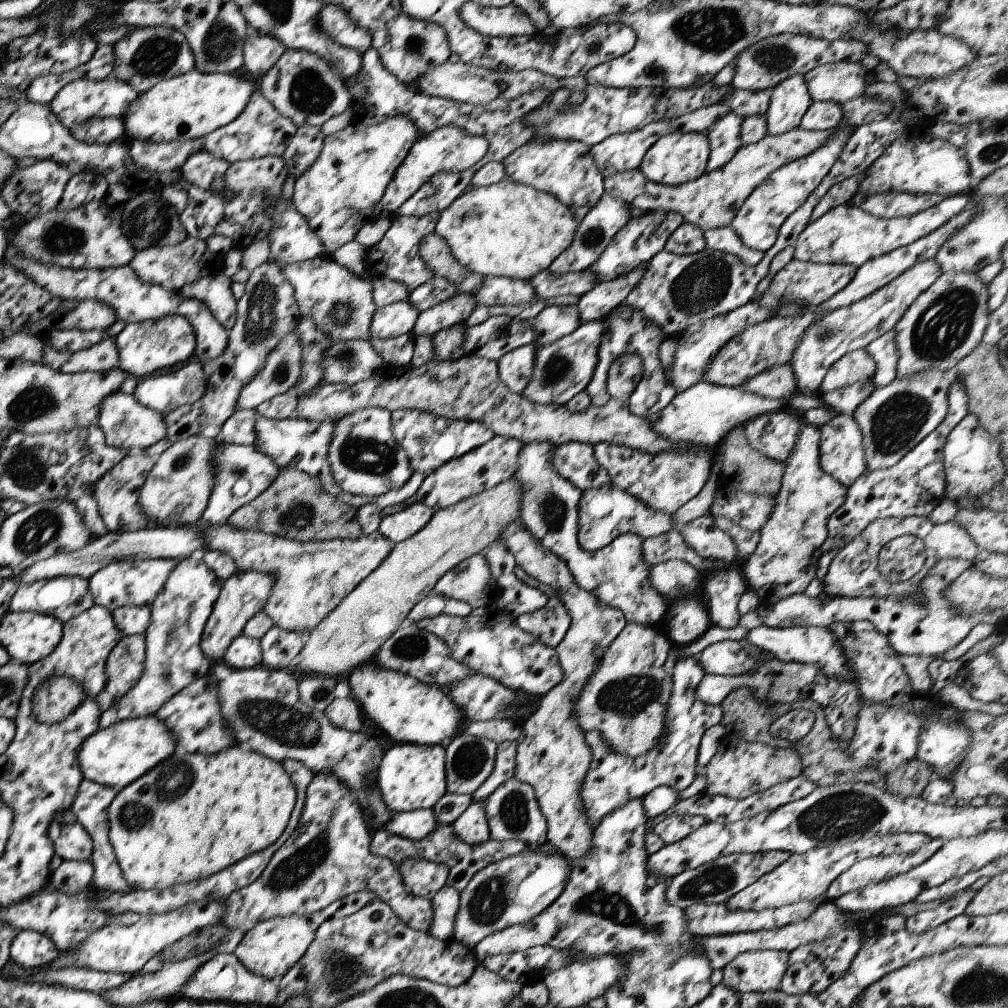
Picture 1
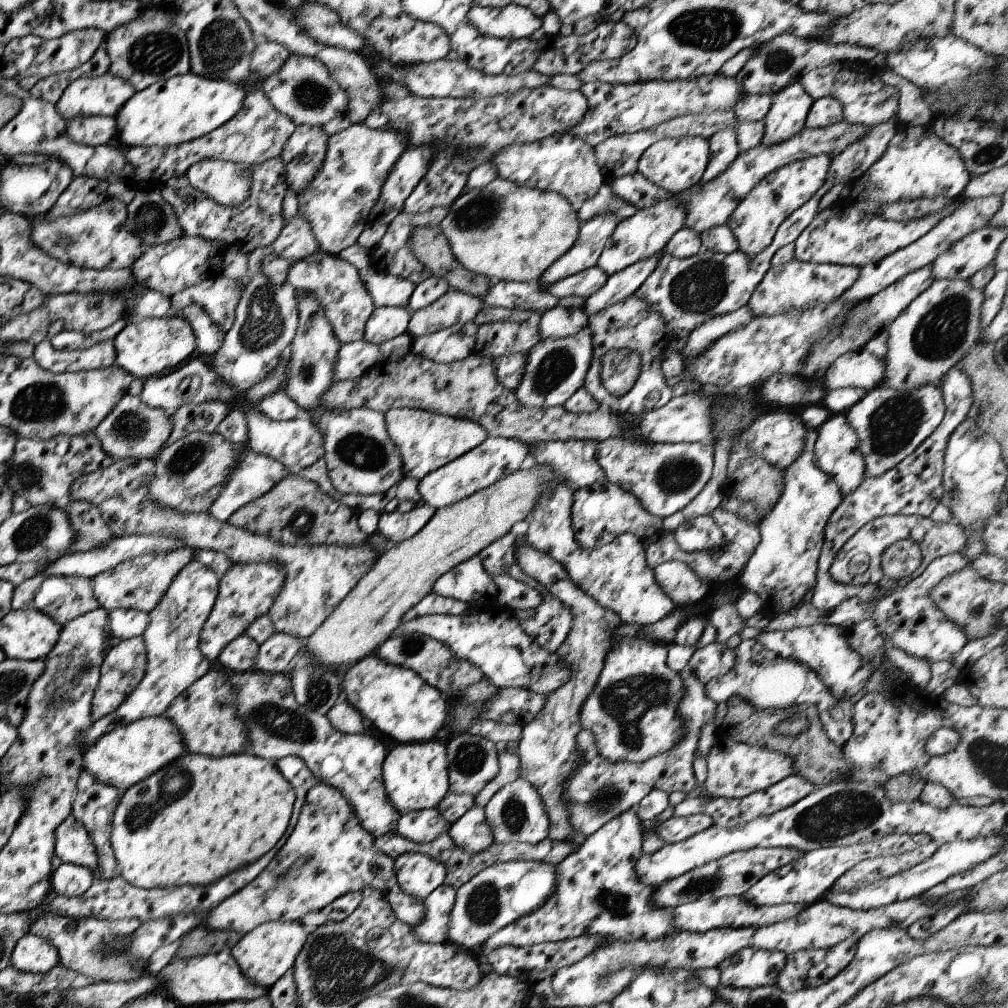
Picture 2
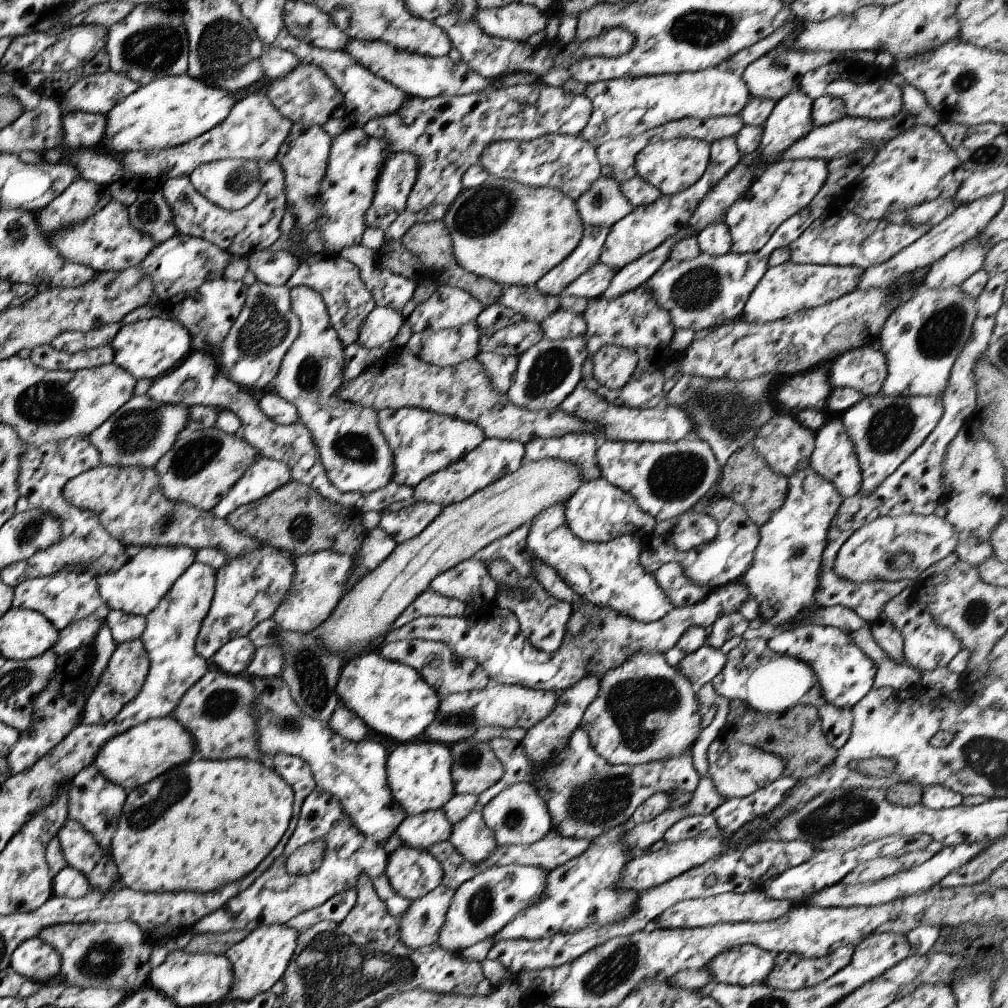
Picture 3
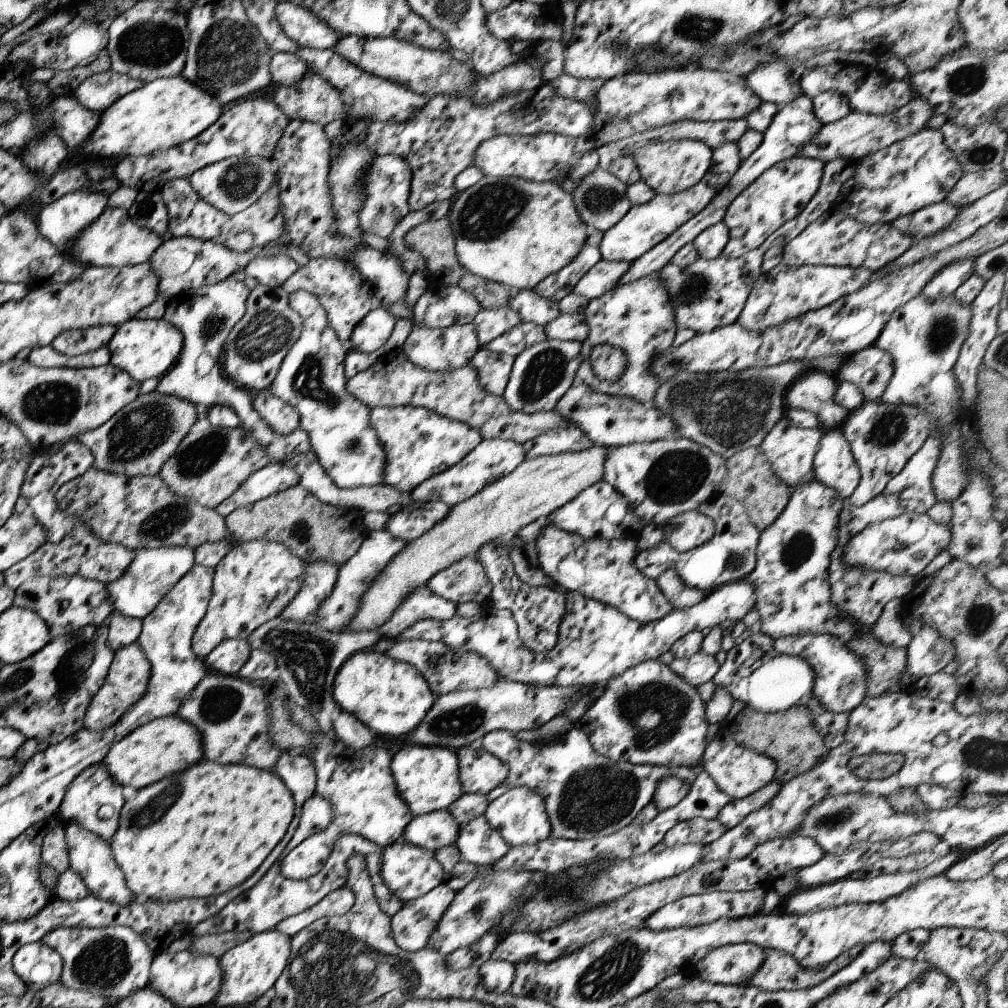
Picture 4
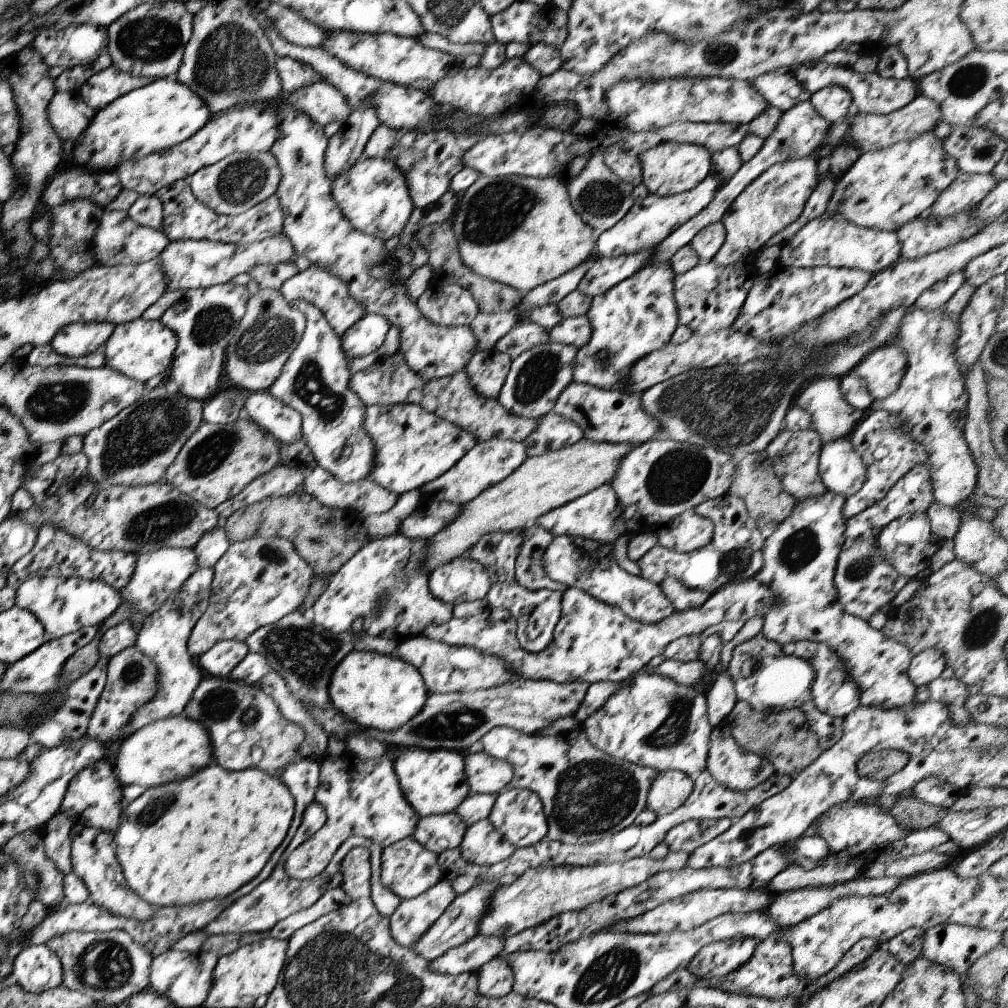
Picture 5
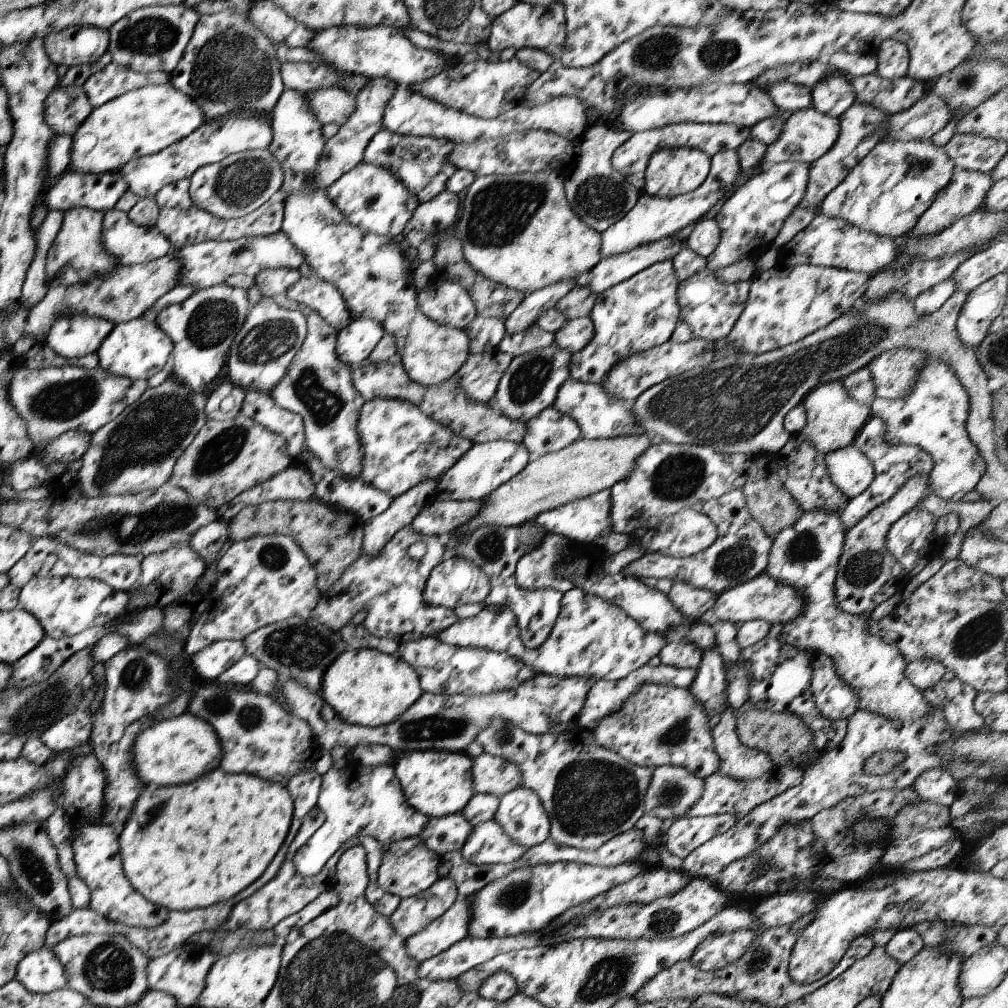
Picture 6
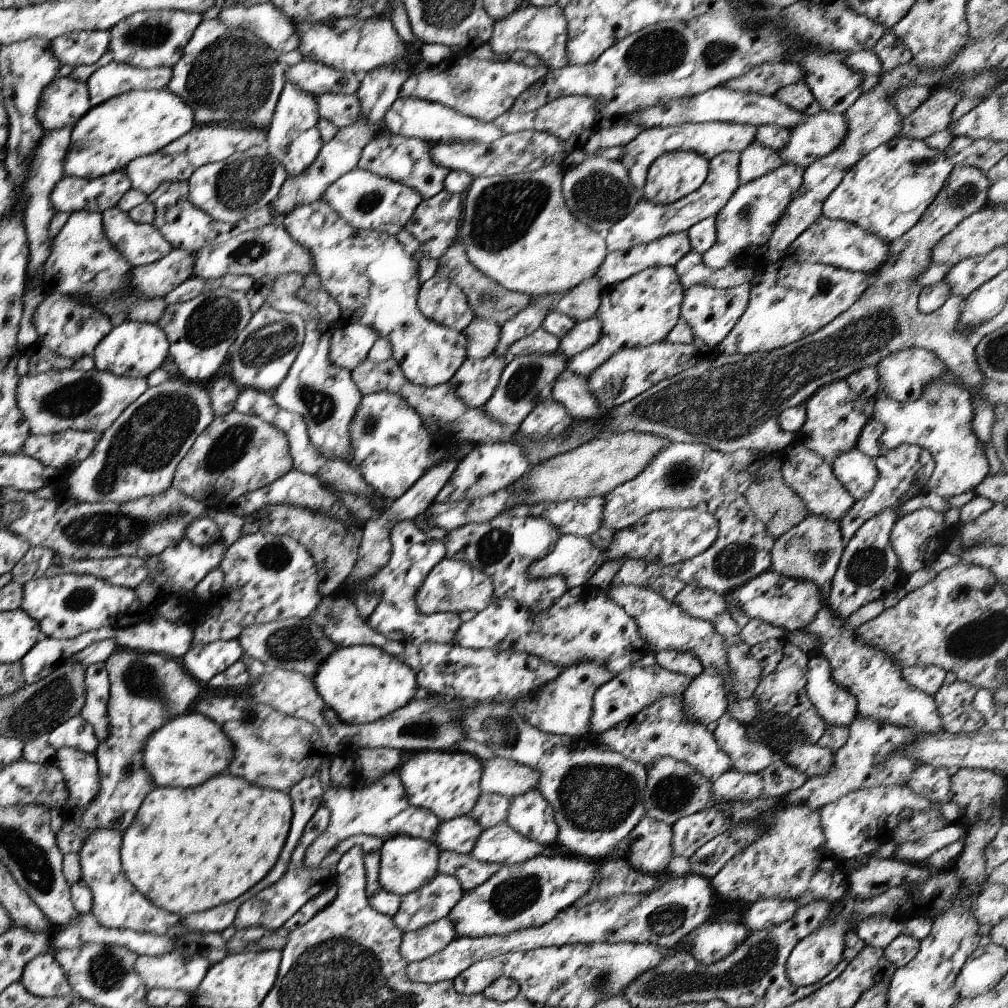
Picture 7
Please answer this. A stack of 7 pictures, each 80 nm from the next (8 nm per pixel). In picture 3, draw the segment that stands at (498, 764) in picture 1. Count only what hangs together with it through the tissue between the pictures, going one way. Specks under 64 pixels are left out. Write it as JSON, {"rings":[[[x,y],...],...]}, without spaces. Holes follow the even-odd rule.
{"rings":[[[580,726],[567,739],[565,746],[554,754],[541,769],[534,771],[529,757],[520,743],[513,744],[508,738],[488,740],[494,755],[502,764],[501,778],[487,790],[477,795],[476,806],[481,809],[496,794],[515,783],[529,783],[544,799],[551,824],[562,837],[592,840],[600,834],[627,824],[633,811],[655,793],[691,793],[698,783],[698,774],[691,765],[690,750],[681,756],[651,761],[638,765],[609,765],[590,745],[588,734]]]}

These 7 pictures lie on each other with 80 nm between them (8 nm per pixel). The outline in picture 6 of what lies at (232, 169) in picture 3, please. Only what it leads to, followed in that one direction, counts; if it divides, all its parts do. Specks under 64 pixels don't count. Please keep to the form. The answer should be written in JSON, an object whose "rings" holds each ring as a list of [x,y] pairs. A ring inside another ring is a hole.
{"rings":[[[253,149],[231,153],[219,162],[199,167],[188,179],[191,202],[217,218],[229,220],[245,216],[275,197],[282,185],[282,170],[267,149]]]}

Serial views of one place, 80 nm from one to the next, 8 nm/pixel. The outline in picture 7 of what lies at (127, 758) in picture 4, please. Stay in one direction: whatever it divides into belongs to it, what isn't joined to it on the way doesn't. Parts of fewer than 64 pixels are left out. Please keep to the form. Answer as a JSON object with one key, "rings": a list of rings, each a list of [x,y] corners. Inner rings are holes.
{"rings":[[[190,709],[151,733],[142,755],[155,787],[187,788],[223,773],[234,757],[234,746],[216,722]]]}

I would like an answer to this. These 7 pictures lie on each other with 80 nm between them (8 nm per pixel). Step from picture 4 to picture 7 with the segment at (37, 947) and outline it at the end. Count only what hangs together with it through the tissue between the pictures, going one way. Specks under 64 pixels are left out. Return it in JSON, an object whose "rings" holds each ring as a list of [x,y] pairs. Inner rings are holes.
{"rings":[[[51,951],[32,958],[23,967],[19,981],[29,994],[36,997],[62,997],[71,994],[63,969],[57,964]]]}

